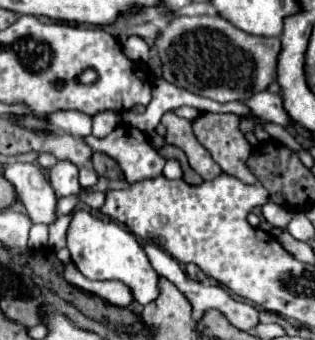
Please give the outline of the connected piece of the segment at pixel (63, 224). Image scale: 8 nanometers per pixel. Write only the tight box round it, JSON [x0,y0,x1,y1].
[49,216,69,250]

